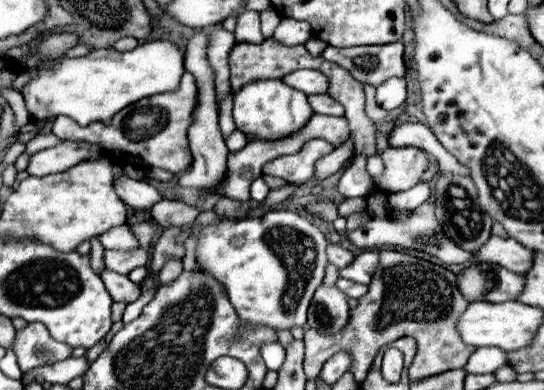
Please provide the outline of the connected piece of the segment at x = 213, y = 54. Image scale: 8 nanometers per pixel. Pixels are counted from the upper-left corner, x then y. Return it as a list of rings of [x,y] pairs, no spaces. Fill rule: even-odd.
[[[218,28],[216,32],[212,32],[212,42],[208,48],[208,60],[212,62],[212,68],[216,72],[216,96],[218,100],[230,92],[230,68],[228,68],[228,58],[230,58],[230,50],[234,48],[236,38],[232,32]]]

